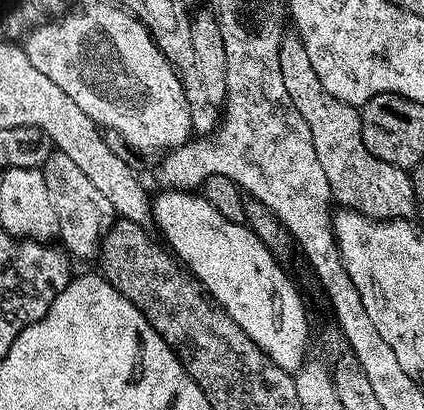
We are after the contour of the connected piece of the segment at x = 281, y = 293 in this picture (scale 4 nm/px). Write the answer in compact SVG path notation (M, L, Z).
M163 190L161 194L162 196L160 196L159 199L157 196L157 198L153 200L152 219L155 224L158 222L158 227L162 230L163 237L161 236L161 238L164 240L165 246L173 252L179 264L201 284L207 296L212 297L213 302L221 307L228 317L232 317L232 321L236 321L236 325L240 325L240 329L244 329L244 333L248 333L248 337L252 337L254 344L256 344L268 358L272 361L276 361L276 365L280 365L280 369L284 369L291 373L297 371L308 359L308 355L306 355L306 342L310 339L310 323L306 320L306 307L302 304L302 295L294 288L293 281L286 276L285 269L278 264L281 262L279 262L276 256L264 246L260 241L260 237L256 237L256 233L251 231L246 223L233 223L224 217L220 217L220 213L216 213L216 209L212 209L212 205L208 205L208 201L202 198L201 194L191 193L189 191L167 190Z

